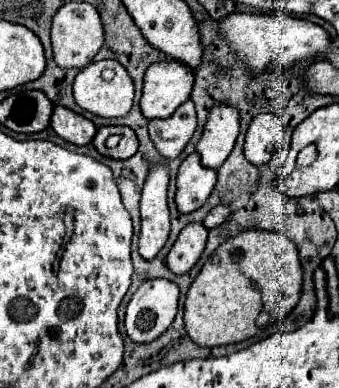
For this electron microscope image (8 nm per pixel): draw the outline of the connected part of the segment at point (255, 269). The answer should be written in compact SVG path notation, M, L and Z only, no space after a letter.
M248 230L220 244L194 278L184 302L184 326L198 346L226 346L282 320L300 298L302 268L294 242L280 232Z

